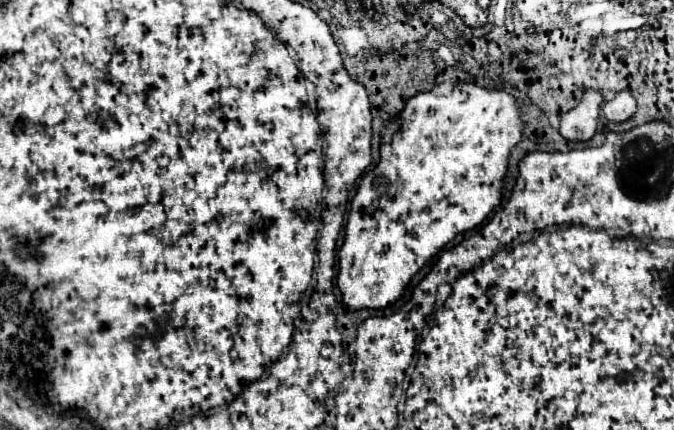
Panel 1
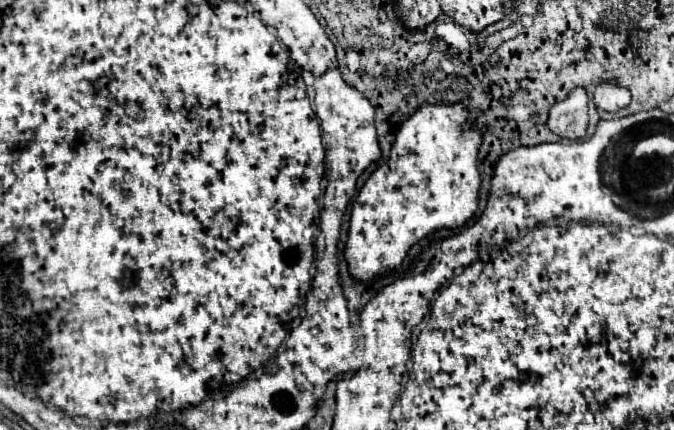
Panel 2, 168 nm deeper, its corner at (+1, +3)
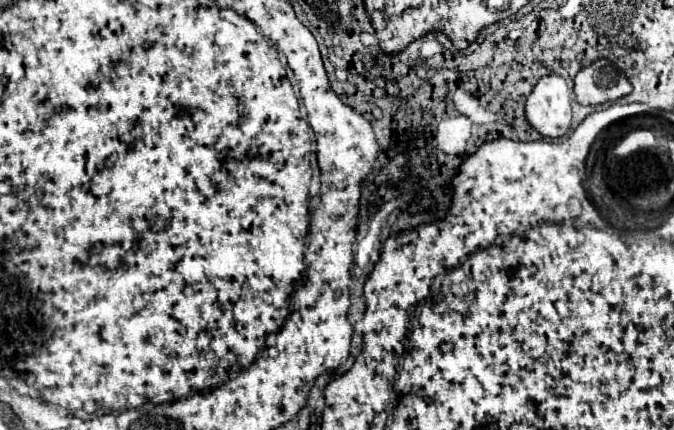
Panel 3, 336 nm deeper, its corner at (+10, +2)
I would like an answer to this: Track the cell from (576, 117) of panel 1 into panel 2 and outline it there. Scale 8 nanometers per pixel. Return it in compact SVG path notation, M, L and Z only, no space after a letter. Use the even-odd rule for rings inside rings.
M576 88L566 100L552 106L548 126L554 134L566 140L580 140L588 128L588 94L584 88Z

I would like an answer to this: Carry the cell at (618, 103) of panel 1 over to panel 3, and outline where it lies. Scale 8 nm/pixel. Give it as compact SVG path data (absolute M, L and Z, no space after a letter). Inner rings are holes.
M597 59L575 75L575 99L581 105L601 105L621 99L633 91L627 75L609 59Z

